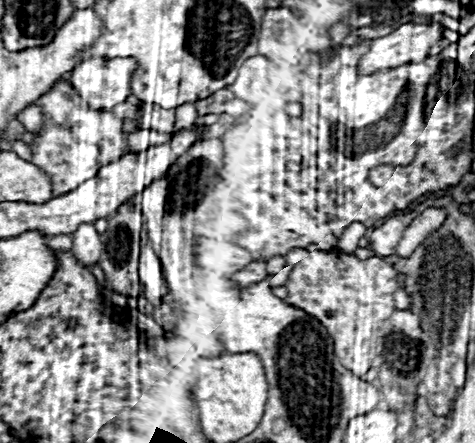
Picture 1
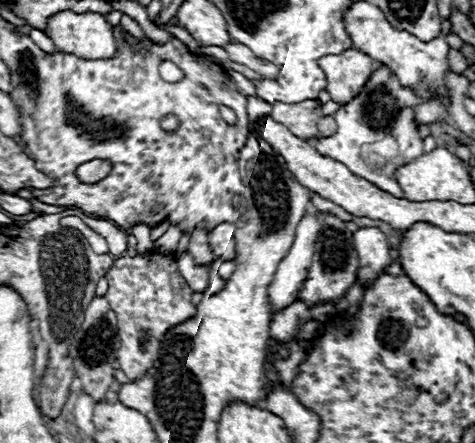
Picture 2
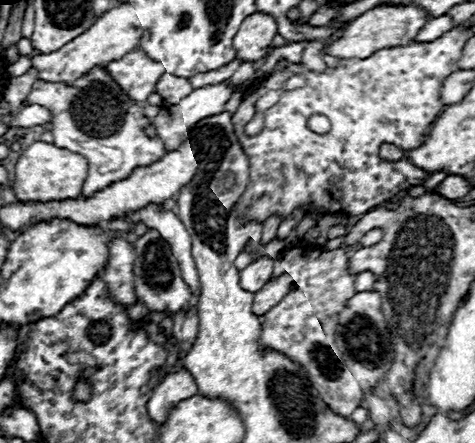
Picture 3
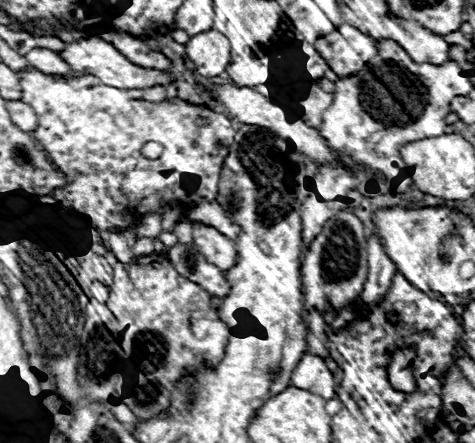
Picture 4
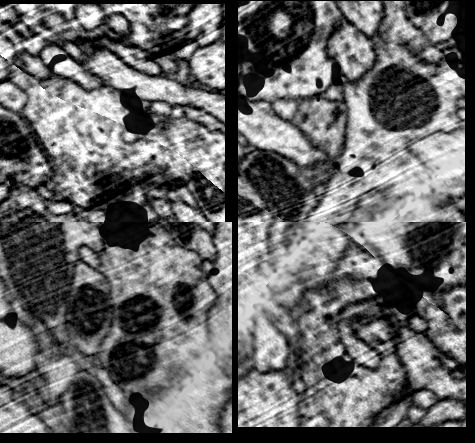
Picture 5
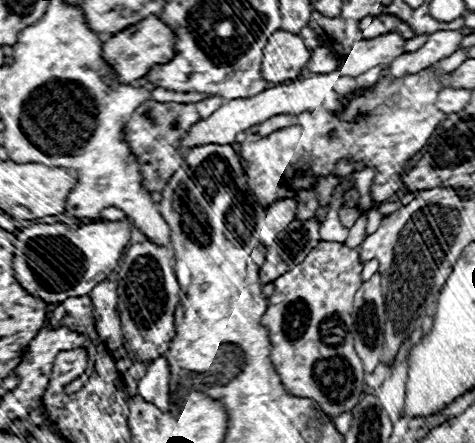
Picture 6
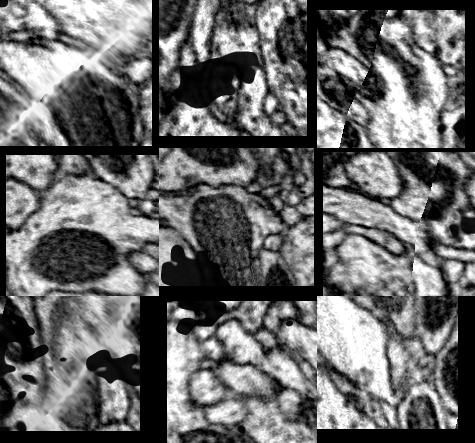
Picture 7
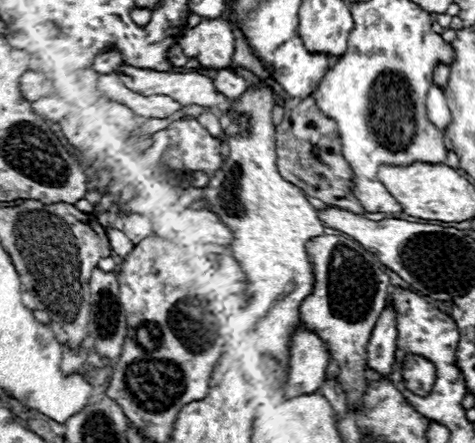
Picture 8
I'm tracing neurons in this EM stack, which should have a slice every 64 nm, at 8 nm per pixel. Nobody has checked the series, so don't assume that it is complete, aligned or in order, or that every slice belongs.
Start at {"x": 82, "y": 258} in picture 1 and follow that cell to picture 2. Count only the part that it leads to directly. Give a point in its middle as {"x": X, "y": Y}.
{"x": 369, "y": 241}

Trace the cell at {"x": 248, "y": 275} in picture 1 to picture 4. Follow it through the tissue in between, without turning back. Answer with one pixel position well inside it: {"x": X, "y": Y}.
{"x": 184, "y": 232}

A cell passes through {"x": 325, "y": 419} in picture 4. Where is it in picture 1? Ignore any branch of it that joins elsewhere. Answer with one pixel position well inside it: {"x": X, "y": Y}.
{"x": 232, "y": 400}

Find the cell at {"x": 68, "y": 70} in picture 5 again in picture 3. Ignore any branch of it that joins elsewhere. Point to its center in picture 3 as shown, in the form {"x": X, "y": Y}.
{"x": 436, "y": 27}

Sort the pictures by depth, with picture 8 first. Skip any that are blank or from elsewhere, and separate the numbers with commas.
8, 7, 6, 5, 4, 3, 2, 1

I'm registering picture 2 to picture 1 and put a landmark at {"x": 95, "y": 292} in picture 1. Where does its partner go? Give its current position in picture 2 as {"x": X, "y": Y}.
{"x": 363, "y": 292}

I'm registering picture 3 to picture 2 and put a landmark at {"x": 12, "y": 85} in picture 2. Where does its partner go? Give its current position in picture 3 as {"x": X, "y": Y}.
{"x": 468, "y": 61}

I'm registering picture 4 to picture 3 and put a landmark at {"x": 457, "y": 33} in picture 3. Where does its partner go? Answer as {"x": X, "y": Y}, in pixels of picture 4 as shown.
{"x": 19, "y": 61}

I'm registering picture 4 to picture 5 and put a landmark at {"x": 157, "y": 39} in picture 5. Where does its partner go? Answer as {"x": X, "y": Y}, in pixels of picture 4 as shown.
{"x": 153, "y": 25}

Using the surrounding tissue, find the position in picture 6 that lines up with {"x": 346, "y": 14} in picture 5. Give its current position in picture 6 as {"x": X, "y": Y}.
{"x": 137, "y": 19}

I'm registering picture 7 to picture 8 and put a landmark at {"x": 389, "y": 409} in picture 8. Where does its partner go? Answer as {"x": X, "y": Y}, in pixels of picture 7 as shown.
{"x": 198, "y": 127}

